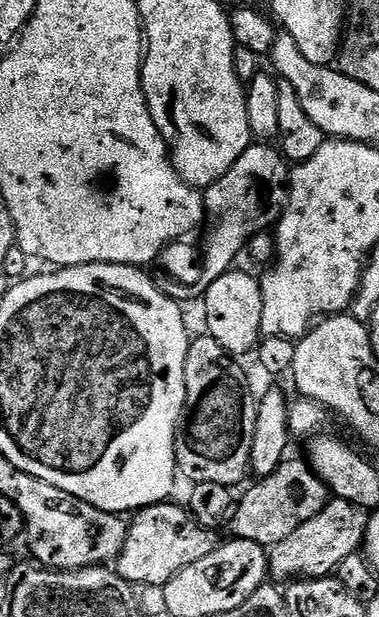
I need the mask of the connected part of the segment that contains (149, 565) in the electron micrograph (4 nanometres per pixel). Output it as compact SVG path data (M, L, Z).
M172 504L147 505L131 518L133 521L127 526L114 568L122 579L134 587L163 587L171 577L178 575L178 571L190 567L190 563L198 563L198 559L206 559L206 555L217 547L216 529L207 529L198 524L183 504Z

